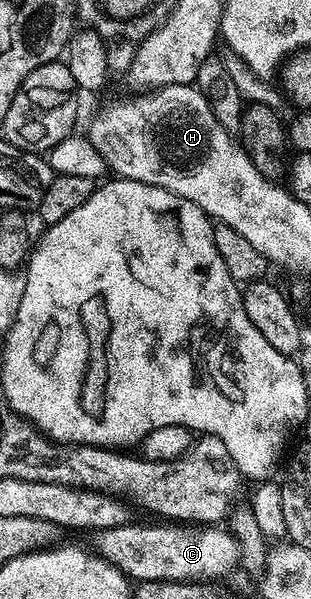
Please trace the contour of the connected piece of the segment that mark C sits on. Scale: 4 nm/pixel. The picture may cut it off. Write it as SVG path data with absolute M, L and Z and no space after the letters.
M125 523L114 527L113 529L99 530L98 537L100 537L99 550L106 556L113 564L120 566L125 574L133 582L136 583L159 583L161 581L183 581L185 583L212 583L217 579L215 577L224 577L233 568L234 570L240 563L240 544L227 528L217 527L216 525L201 525L197 527L192 523L156 523L160 525L132 525L133 523Z

